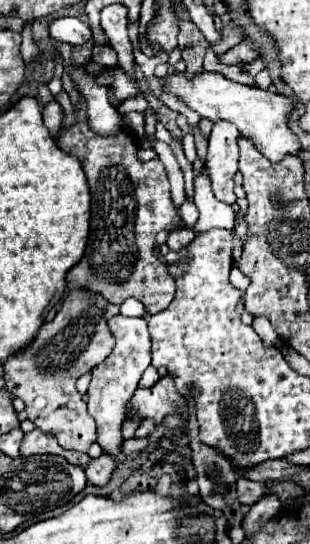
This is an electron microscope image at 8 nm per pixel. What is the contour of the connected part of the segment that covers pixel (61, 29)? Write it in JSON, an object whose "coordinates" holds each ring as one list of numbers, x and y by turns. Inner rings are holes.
{"coordinates":[[61,17,61,19,55,19,49,25,49,33,51,33,53,39,71,43,73,47,83,47,85,43,89,43,93,39,93,33,91,33,89,25,85,25,77,17]]}

